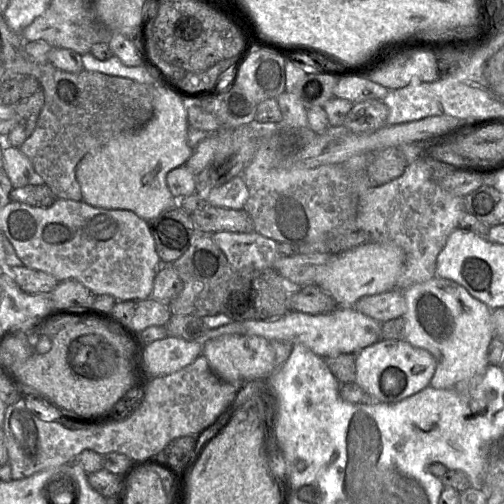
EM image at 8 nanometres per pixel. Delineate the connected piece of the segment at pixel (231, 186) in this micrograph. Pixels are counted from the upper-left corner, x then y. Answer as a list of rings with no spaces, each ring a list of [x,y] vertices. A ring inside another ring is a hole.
[[[242,174],[205,193],[209,205],[233,210],[243,210],[248,197],[249,190]]]

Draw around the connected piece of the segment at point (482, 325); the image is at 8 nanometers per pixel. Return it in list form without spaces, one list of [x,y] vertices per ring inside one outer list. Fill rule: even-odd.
[[[438,276],[400,291],[404,294],[407,304],[407,311],[403,316],[405,340],[414,347],[427,350],[436,360],[436,369],[429,386],[447,389],[461,381],[480,375],[486,370],[490,365],[488,347],[494,337],[492,310],[486,304],[474,298],[458,283]]]

